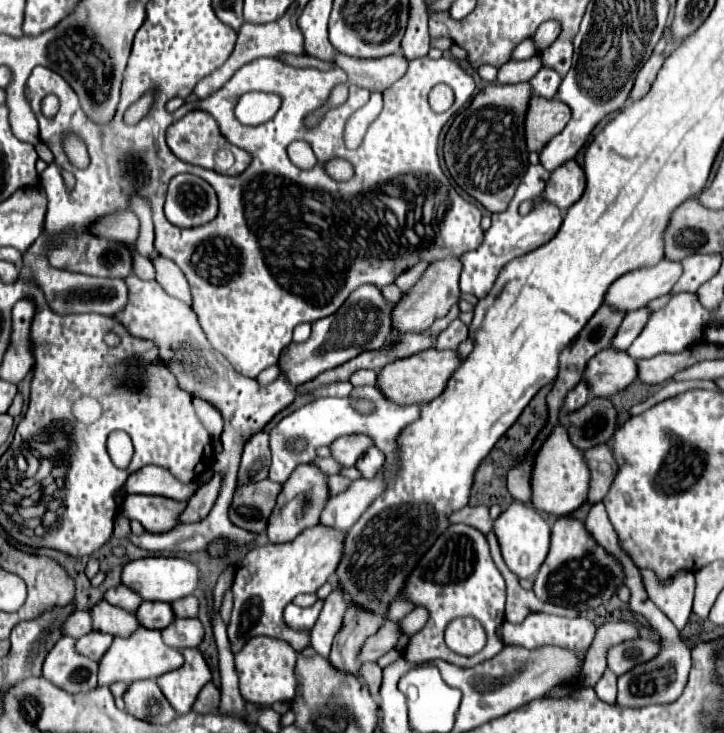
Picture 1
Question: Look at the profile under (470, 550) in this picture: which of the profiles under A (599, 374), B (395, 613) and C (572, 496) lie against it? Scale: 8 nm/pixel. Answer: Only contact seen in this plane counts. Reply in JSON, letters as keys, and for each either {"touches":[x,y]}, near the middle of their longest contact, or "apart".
{"A":"apart","B":{"touches":[409,600]},"C":"apart"}

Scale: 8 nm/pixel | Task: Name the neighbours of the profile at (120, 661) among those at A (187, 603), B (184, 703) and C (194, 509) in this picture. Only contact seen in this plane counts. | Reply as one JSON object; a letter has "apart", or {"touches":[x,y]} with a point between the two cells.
{"A":"apart","B":{"touches":[173,669]},"C":"apart"}

